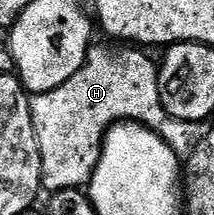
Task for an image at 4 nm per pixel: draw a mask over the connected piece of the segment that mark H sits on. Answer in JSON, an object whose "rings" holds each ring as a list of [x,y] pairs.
{"rings":[[[91,45],[78,74],[52,91],[35,93],[31,98],[31,122],[38,138],[39,154],[42,158],[41,187],[48,192],[68,188],[82,188],[91,183],[93,172],[100,160],[104,136],[117,122],[144,124],[160,137],[179,156],[187,155],[196,141],[193,123],[170,116],[162,106],[159,69],[152,60],[138,48],[118,52],[106,47]]]}

